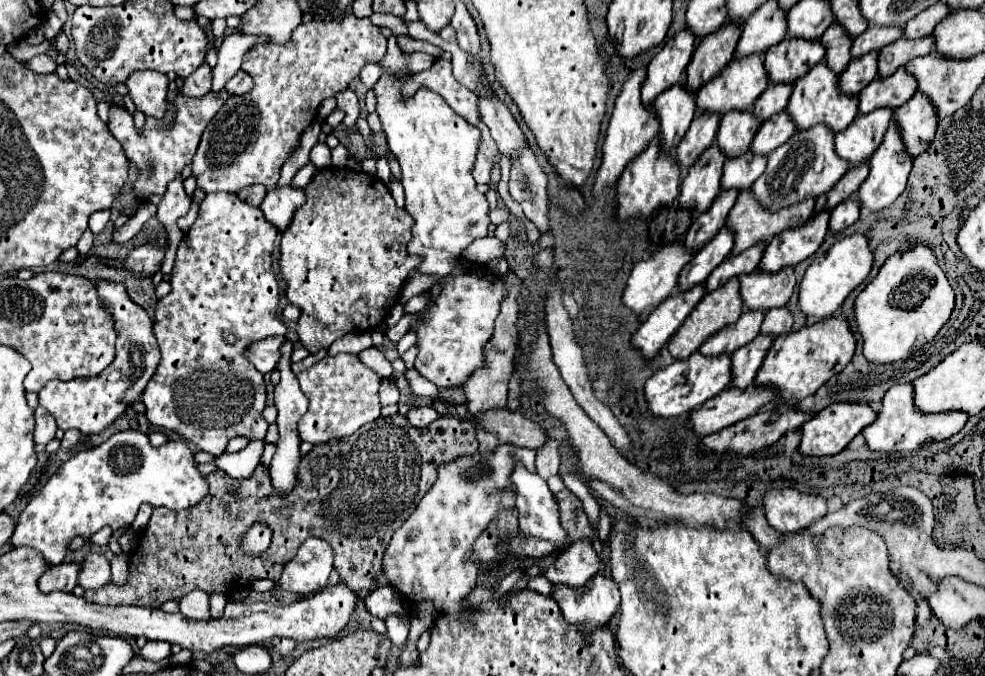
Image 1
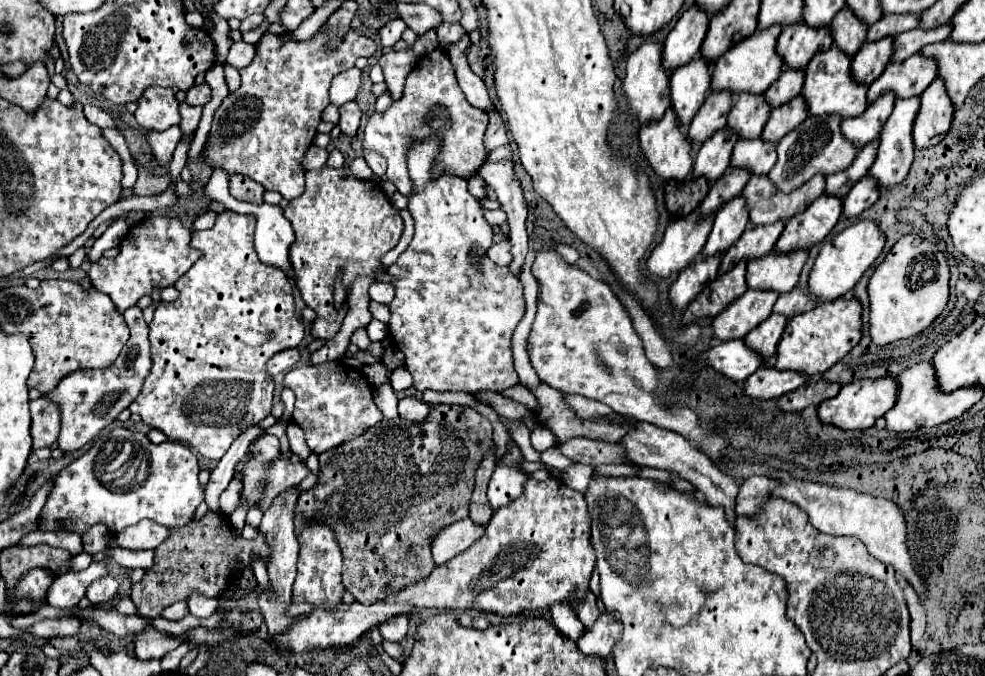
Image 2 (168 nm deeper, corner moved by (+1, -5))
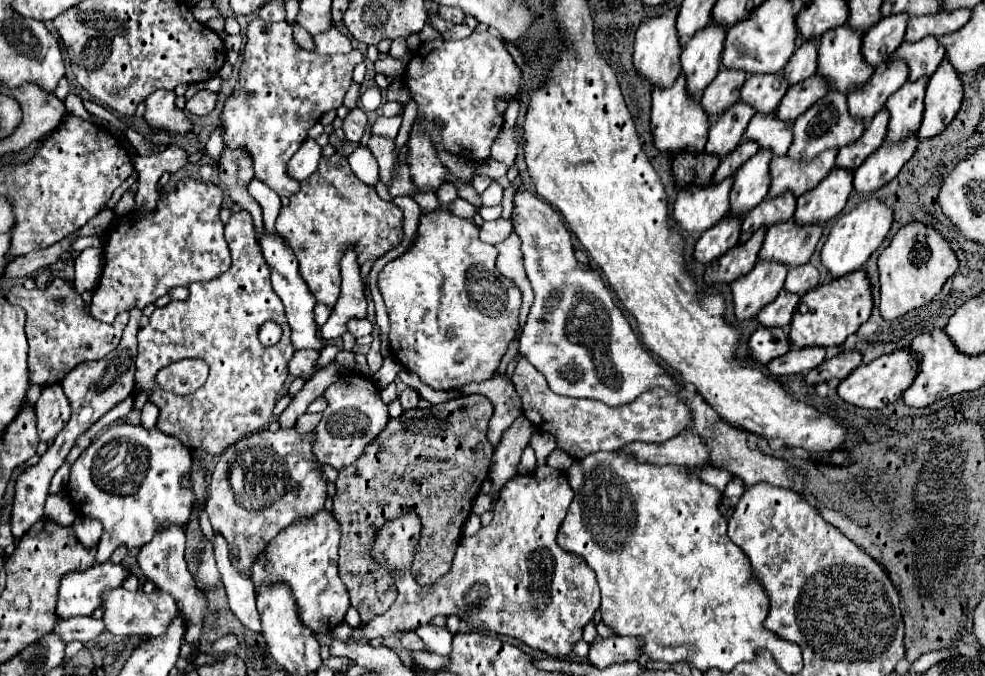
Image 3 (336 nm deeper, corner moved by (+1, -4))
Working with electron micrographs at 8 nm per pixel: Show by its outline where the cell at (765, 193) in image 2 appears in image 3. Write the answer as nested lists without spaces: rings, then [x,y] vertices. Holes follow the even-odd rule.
[[[827,149],[811,161],[795,161],[787,155],[771,159],[771,189],[769,197],[777,197],[785,189],[791,189],[795,197],[813,189],[833,167],[837,149]]]

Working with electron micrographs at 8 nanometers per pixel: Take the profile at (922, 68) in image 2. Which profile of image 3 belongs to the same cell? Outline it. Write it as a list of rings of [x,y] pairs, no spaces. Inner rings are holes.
[[[923,37],[923,41],[903,41],[889,59],[903,59],[909,65],[909,79],[915,81],[923,75],[931,77],[945,57],[943,45],[935,37]]]

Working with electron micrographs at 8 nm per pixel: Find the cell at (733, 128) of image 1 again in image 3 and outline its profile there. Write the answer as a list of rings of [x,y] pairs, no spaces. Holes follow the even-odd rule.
[[[755,73],[745,81],[741,89],[741,101],[755,107],[757,113],[771,113],[777,109],[787,89],[789,83],[785,81],[783,73]]]

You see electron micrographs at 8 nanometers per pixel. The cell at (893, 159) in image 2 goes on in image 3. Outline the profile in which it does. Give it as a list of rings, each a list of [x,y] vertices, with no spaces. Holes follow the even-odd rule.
[[[919,77],[919,81],[907,81],[889,97],[889,101],[885,103],[891,113],[887,141],[901,141],[919,129],[923,119],[925,87],[927,77]]]

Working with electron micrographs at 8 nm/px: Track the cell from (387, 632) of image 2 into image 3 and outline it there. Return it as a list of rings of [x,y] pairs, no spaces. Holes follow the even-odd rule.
[[[407,631],[407,633],[403,633],[403,637],[401,637],[401,643],[403,643],[403,647],[407,649],[407,651],[429,651],[427,649],[427,645],[413,633],[413,631]]]

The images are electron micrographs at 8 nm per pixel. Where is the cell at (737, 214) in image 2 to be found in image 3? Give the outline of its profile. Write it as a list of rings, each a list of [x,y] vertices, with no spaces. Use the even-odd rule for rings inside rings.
[[[759,149],[751,159],[747,159],[747,165],[741,165],[735,173],[735,185],[731,189],[731,211],[733,215],[745,215],[751,211],[759,201],[763,201],[769,193],[771,185],[771,173],[769,173],[769,161],[773,153],[769,149]]]

